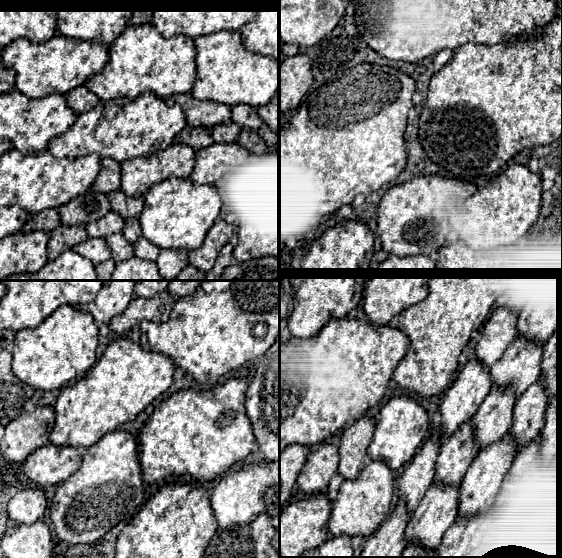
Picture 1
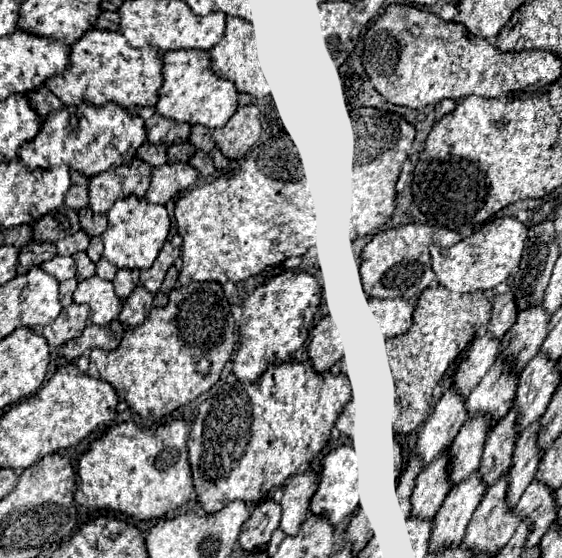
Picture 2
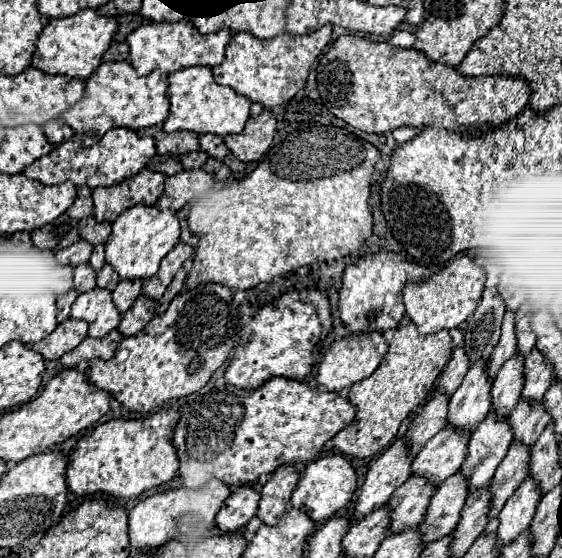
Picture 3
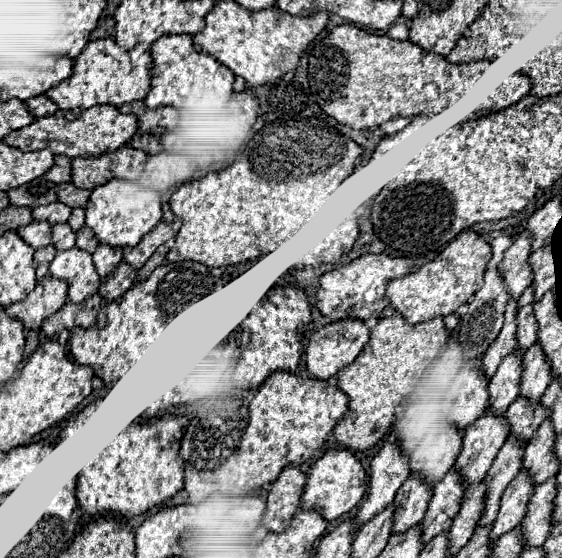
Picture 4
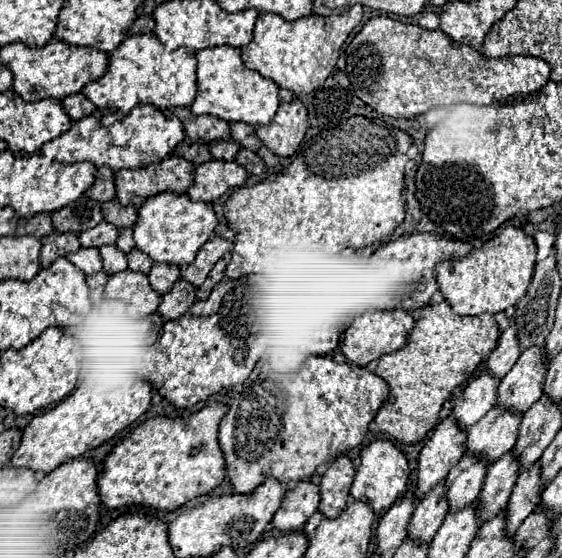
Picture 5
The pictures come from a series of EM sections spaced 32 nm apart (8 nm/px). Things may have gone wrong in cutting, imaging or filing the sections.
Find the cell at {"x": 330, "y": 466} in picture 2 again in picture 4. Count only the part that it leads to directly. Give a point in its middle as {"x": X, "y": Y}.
{"x": 336, "y": 484}

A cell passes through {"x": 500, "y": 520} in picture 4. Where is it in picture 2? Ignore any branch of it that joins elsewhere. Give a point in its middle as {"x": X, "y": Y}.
{"x": 561, "y": 462}

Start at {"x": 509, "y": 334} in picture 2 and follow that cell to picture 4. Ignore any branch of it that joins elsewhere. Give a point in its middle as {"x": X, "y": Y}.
{"x": 464, "y": 401}

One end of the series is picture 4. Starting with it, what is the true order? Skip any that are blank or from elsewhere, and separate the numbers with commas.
4, 3, 5, 1, 2

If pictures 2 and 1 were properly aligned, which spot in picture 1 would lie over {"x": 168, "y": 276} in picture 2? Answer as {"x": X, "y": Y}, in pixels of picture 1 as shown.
{"x": 221, "y": 255}

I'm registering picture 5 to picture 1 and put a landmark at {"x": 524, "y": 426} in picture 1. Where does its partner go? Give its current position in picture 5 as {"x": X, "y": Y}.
{"x": 499, "y": 486}

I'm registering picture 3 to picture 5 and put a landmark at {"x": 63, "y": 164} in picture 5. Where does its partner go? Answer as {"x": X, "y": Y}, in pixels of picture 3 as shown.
{"x": 44, "y": 185}

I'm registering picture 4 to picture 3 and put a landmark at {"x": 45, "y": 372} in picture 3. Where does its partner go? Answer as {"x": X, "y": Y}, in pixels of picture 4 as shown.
{"x": 25, "y": 345}

